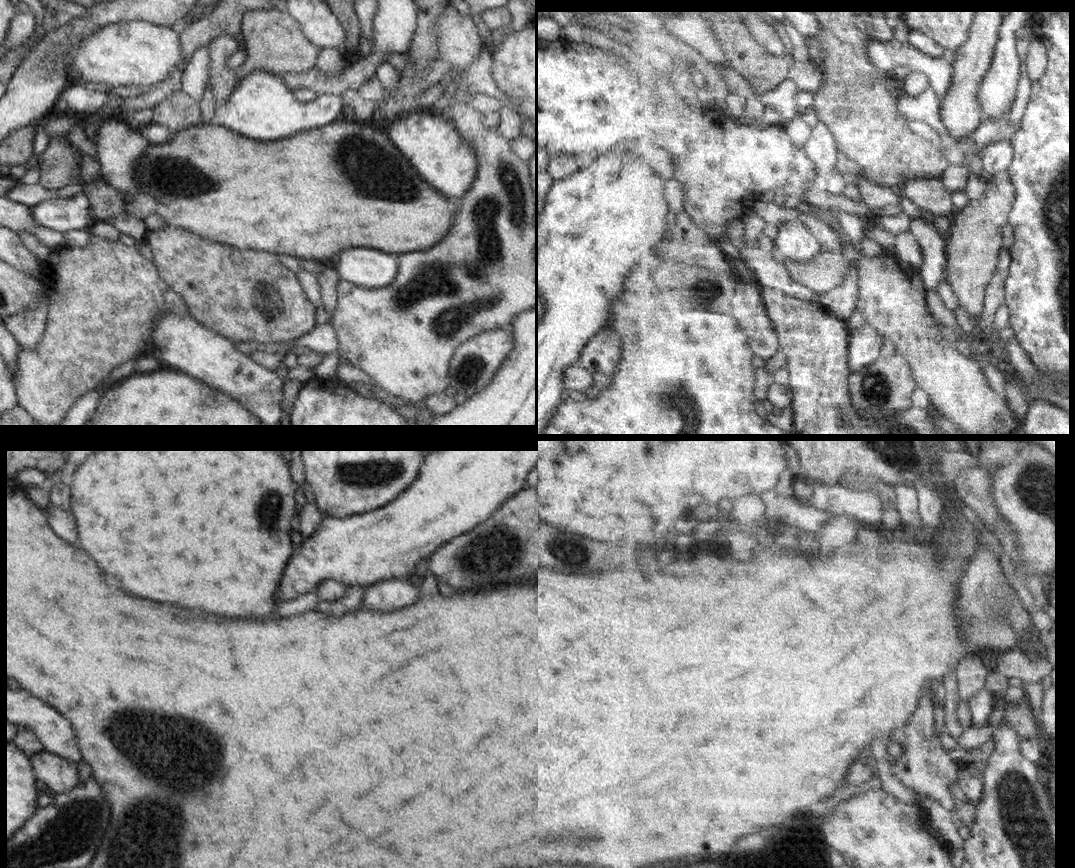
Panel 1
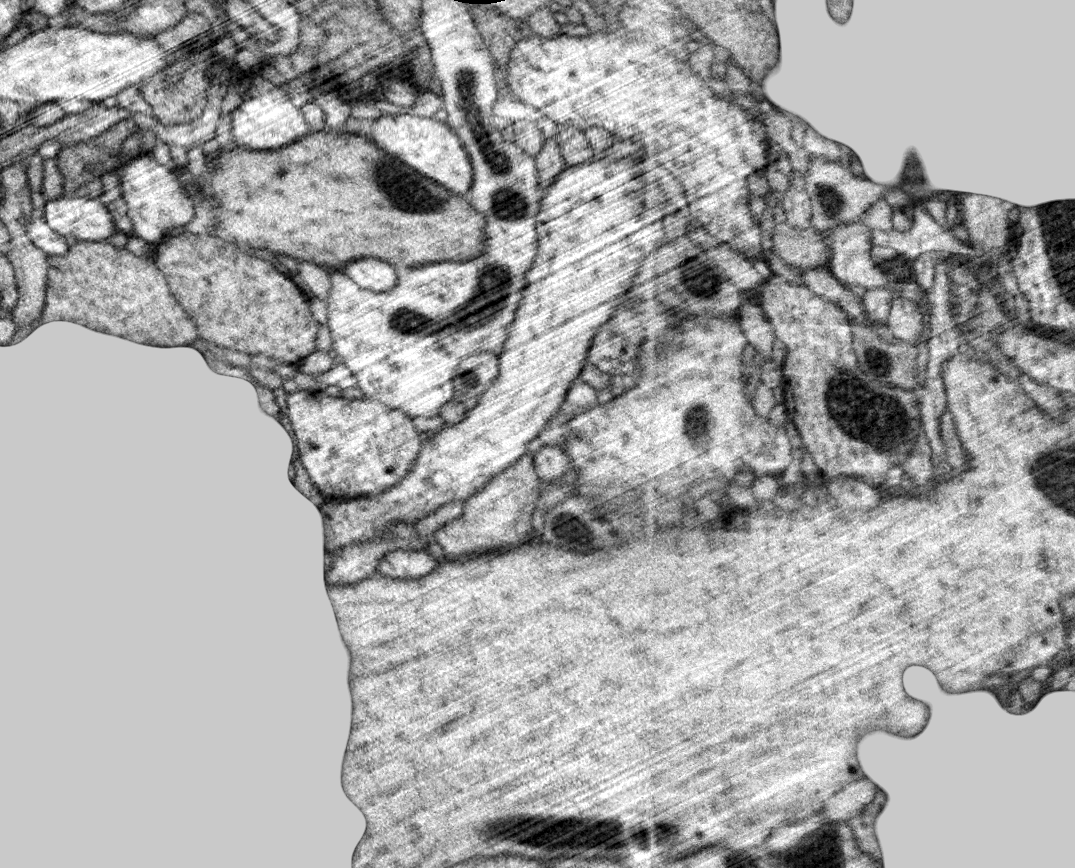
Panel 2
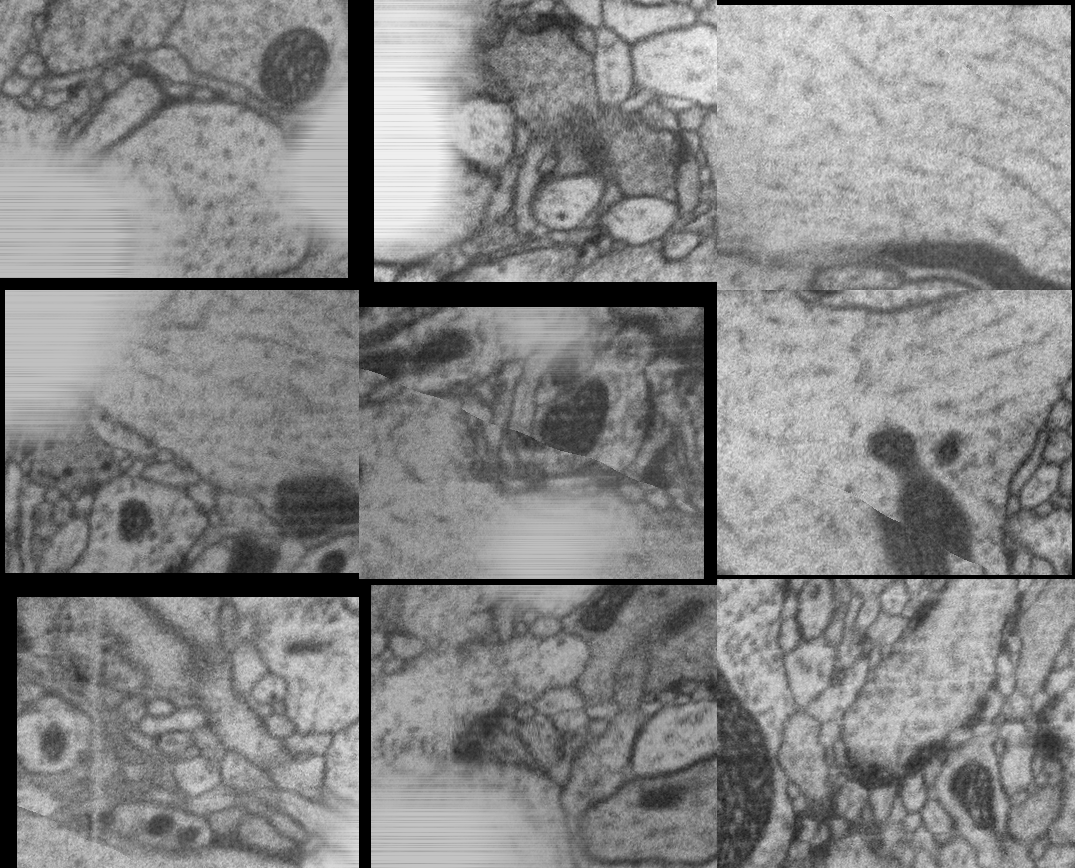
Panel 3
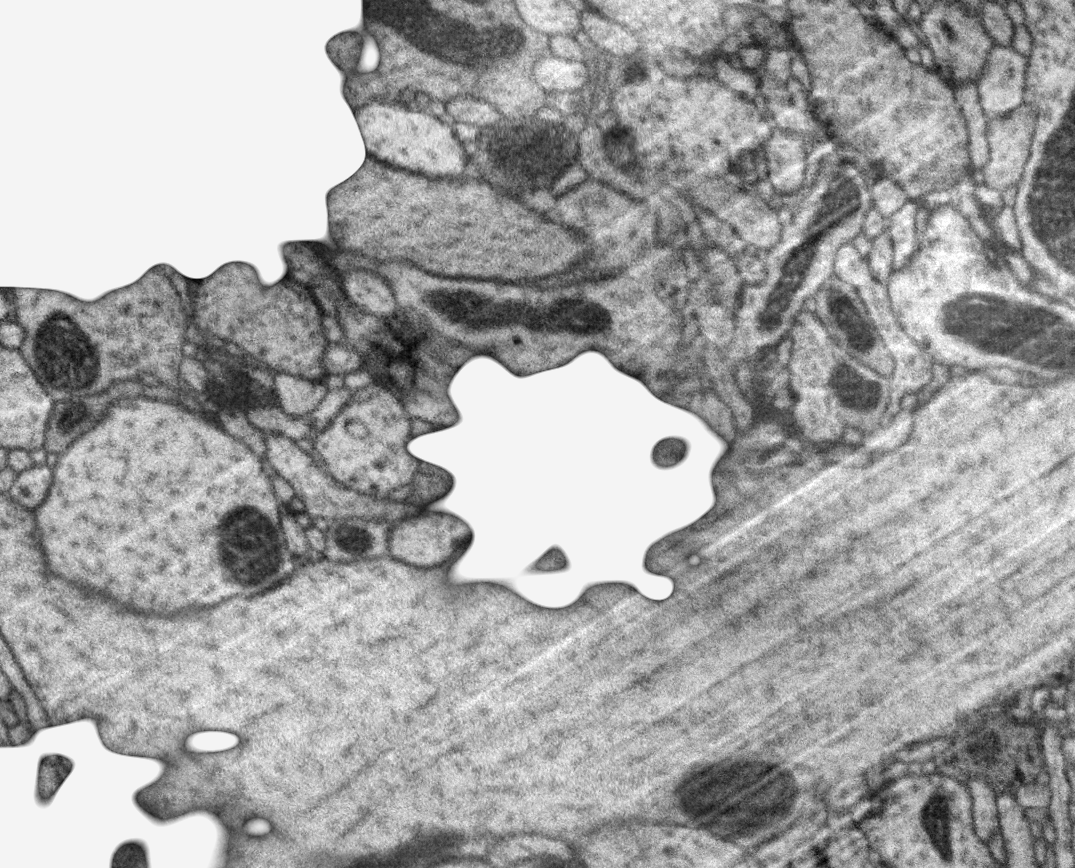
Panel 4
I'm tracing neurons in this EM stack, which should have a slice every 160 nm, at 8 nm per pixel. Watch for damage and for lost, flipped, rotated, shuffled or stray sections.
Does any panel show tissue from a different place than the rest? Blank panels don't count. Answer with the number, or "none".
none

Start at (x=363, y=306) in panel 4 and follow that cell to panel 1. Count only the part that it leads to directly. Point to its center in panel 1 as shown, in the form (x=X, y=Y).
(x=365, y=268)

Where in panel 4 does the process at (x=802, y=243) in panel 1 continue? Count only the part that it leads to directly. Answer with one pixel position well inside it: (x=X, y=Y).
(x=787, y=167)

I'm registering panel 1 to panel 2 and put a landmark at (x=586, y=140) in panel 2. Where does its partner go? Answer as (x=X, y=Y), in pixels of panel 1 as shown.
(x=580, y=151)

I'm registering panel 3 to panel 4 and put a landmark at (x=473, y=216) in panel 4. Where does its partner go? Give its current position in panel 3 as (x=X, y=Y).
(x=627, y=807)

